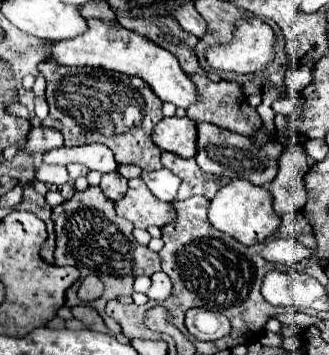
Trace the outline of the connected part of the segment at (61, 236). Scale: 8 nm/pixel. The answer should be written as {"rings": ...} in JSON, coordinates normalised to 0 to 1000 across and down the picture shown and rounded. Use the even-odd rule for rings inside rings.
{"rings":[[[267,527],[261,538],[231,538],[219,561],[164,583],[158,617],[170,634],[170,746],[219,746],[243,763],[243,786],[292,775],[316,797],[316,825],[286,848],[286,868],[313,896],[340,938],[365,938],[371,921],[319,882],[322,854],[365,831],[401,831],[401,797],[419,775],[468,775],[486,763],[480,713],[407,685],[401,628],[365,617],[347,594],[347,572],[310,544],[304,527]]]}

